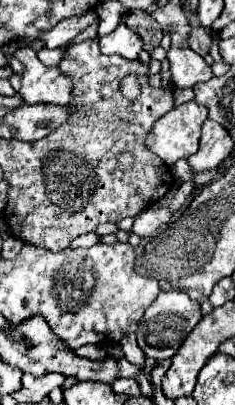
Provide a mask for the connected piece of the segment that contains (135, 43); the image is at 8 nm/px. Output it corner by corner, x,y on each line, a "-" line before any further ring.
120,22
112,34
100,38
100,52
108,56
120,54
128,60
136,60
140,50
142,50
142,38
138,36
138,32
130,30
124,22

